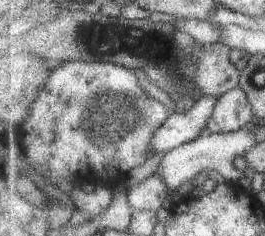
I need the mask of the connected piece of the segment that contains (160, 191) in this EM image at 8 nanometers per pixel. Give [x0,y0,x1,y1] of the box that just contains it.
[129,173,171,210]

